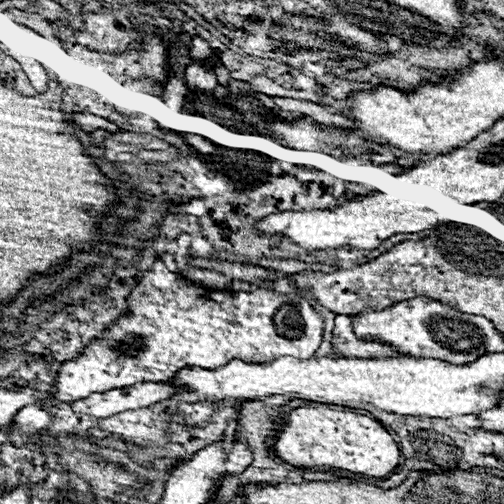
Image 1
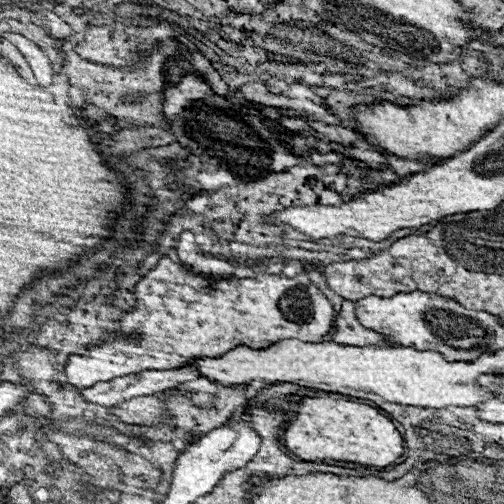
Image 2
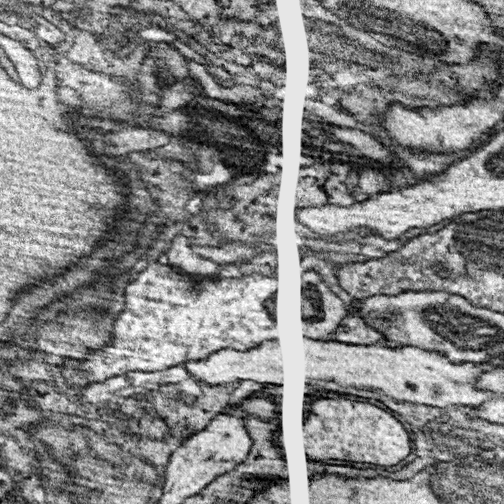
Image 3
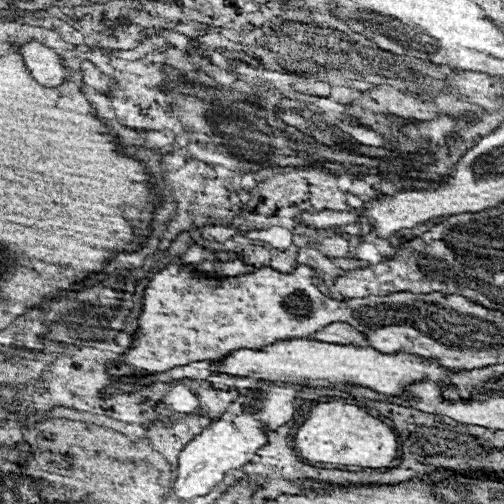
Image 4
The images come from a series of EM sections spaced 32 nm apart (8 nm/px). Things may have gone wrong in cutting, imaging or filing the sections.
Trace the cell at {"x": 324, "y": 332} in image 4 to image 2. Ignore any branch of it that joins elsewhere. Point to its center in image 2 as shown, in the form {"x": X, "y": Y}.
{"x": 347, "y": 331}

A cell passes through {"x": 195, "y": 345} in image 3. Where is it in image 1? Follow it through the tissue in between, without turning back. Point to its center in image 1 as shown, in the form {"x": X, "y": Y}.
{"x": 170, "y": 325}

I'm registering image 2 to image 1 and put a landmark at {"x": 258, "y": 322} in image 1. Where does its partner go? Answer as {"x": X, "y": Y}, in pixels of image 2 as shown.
{"x": 265, "y": 307}

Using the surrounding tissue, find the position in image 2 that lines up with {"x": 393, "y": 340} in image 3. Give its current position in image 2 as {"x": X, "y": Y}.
{"x": 386, "y": 341}

